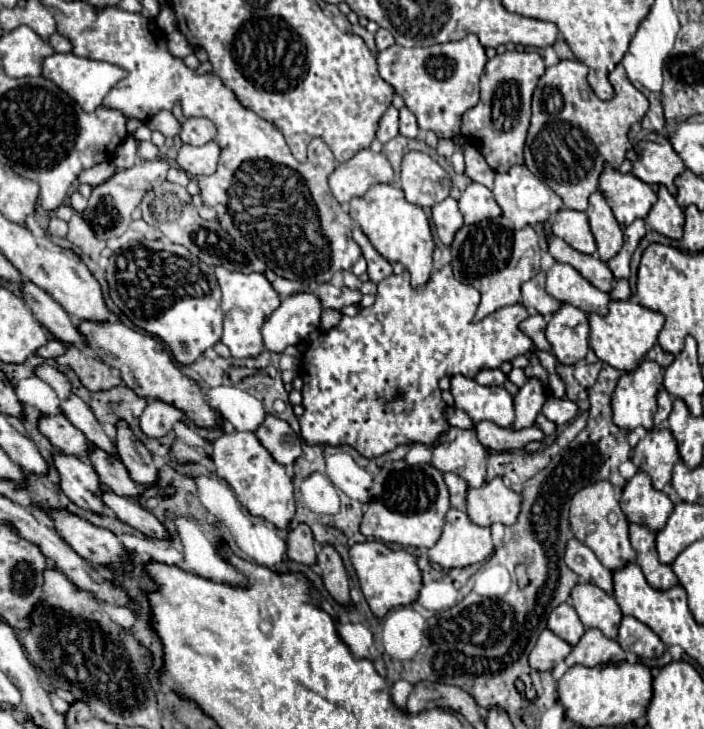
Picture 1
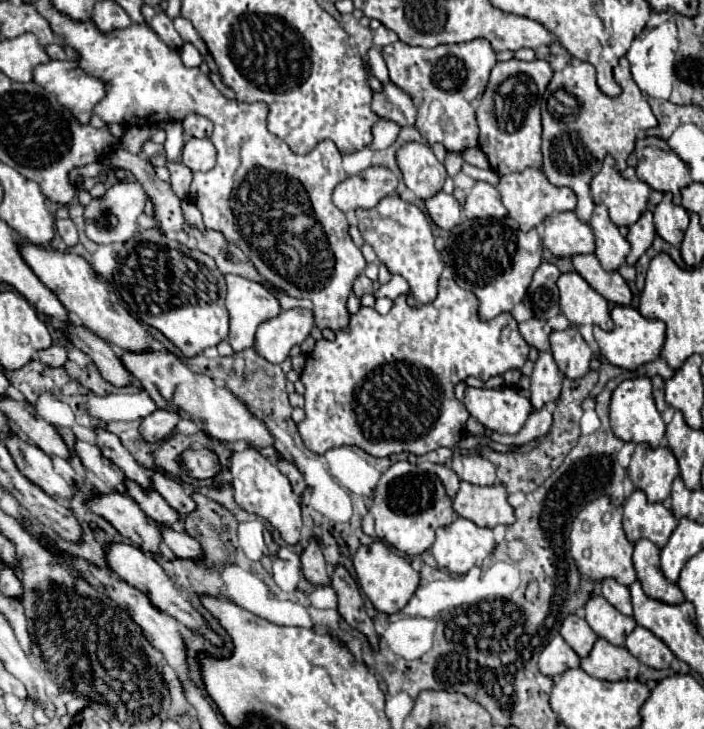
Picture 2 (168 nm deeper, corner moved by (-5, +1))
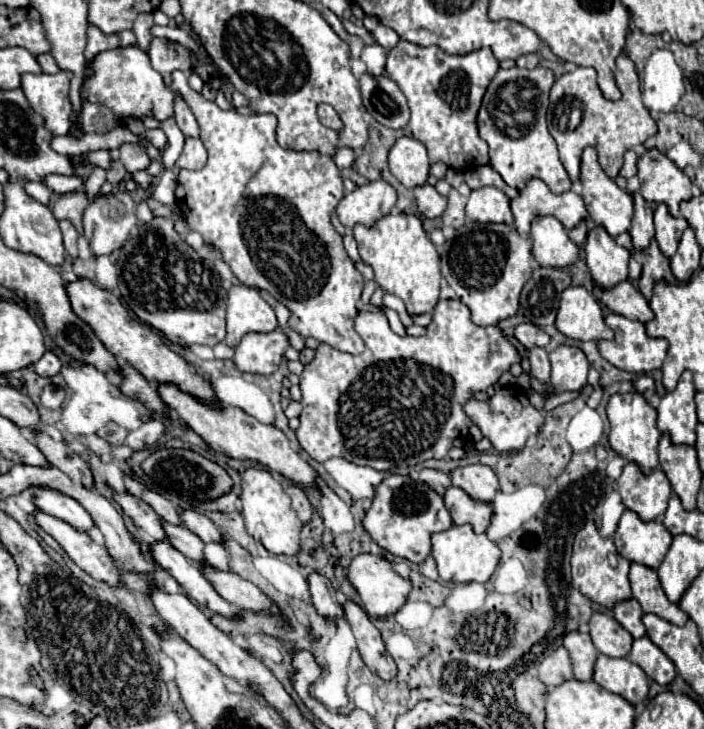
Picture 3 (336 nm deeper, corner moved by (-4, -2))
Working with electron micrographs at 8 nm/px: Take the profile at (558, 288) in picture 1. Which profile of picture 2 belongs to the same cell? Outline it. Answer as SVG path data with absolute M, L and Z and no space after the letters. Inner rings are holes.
M577 271L563 273L557 279L559 307L573 325L599 325L611 331L613 321L609 315L609 303L599 295Z

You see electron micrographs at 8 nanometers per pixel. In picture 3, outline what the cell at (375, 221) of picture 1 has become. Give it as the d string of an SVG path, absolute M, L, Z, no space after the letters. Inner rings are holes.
M388 214L380 218L372 228L362 224L354 226L354 238L358 242L360 258L374 270L374 280L378 286L402 298L408 314L432 312L440 294L440 258L422 228L420 218L408 214Z

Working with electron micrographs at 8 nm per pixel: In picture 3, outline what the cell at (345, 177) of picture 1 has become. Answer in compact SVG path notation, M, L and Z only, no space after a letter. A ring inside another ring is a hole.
M378 180L366 186L358 186L354 192L346 194L336 206L336 216L348 230L356 224L372 226L378 218L390 214L394 204L396 190L388 182Z

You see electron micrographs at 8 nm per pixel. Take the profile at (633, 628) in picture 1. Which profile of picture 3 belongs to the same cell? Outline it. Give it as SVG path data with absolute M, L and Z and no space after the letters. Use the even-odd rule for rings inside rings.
M650 638L634 640L628 660L640 666L648 674L648 678L658 682L660 686L668 686L676 678L676 666L654 642L650 642Z

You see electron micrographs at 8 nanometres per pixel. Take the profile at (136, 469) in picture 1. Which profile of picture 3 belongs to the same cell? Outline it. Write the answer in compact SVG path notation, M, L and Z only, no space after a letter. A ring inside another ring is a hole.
M186 510L180 514L186 528L192 530L196 536L200 536L200 540L204 542L214 542L214 544L222 544L222 530L204 514L198 514L194 510Z

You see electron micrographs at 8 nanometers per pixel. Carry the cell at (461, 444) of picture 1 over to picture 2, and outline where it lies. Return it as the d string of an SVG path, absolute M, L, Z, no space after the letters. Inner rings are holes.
M457 455L451 459L451 469L459 475L461 481L473 485L493 485L495 483L495 467L491 461L481 455Z

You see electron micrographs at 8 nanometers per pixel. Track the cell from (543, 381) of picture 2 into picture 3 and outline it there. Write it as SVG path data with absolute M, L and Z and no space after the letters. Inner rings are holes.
M530 348L528 350L528 358L530 358L530 366L532 366L532 376L542 380L544 384L550 386L550 362L548 362L548 352L544 348Z

